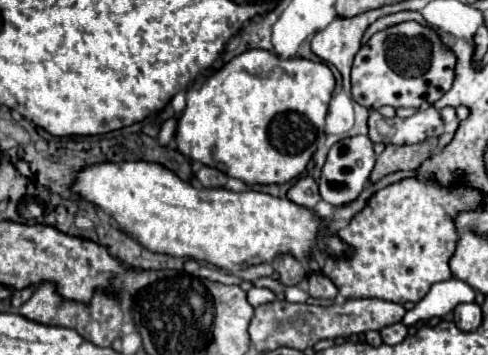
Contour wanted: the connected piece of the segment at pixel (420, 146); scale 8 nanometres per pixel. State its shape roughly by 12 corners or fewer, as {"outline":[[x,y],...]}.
{"outline":[[436,139],[386,145],[370,181],[416,169],[436,149]]}

